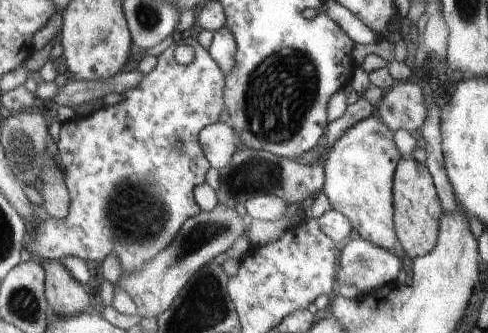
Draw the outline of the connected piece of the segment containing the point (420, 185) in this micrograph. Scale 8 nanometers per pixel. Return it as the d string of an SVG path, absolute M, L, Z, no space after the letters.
M404 157L400 161L400 169L395 170L395 175L396 189L393 193L396 193L396 234L399 235L406 255L414 260L434 251L443 221L443 206L434 178L424 163Z

